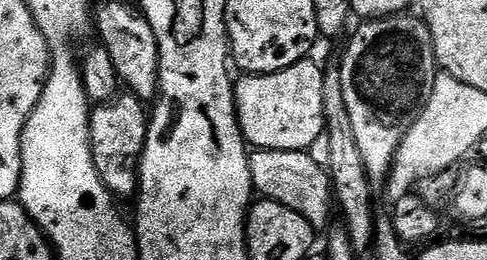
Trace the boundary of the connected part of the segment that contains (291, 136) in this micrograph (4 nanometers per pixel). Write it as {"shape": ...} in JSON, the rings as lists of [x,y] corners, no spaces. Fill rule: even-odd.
{"shape":[[[307,57],[267,75],[241,76],[234,85],[238,124],[251,148],[309,151],[312,141],[326,129],[324,117],[324,71]]]}

